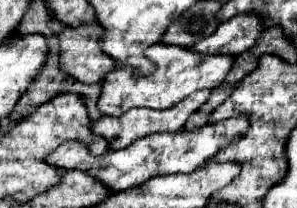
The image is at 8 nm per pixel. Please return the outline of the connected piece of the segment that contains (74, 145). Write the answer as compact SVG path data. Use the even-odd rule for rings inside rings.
M232 118L216 124L206 124L204 128L198 128L194 132L174 132L174 134L150 134L146 138L140 138L132 142L130 146L122 150L108 152L104 156L92 156L88 154L86 146L82 142L64 142L60 144L52 154L48 154L48 162L52 166L60 166L62 170L82 170L86 174L92 174L102 186L108 186L108 190L122 192L132 186L144 184L148 178L164 176L164 174L188 174L202 166L208 158L212 158L218 150L226 148L228 144L240 140L248 130L248 118Z

